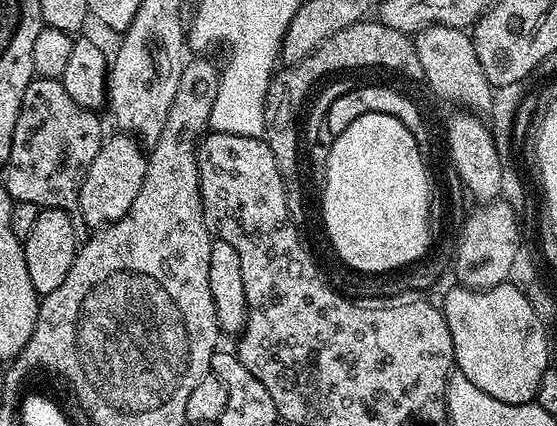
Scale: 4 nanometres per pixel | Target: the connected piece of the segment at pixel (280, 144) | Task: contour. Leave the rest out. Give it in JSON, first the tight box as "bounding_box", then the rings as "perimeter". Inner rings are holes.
{"bounding_box":[264,20,421,174],"perimeter":[[[361,20],[342,28],[336,35],[330,36],[312,53],[301,59],[277,69],[272,75],[272,83],[266,92],[266,104],[264,105],[264,143],[274,152],[274,158],[279,158],[278,163],[283,167],[284,174],[295,173],[293,170],[293,155],[295,153],[295,131],[293,119],[296,106],[304,90],[308,89],[308,83],[316,78],[317,74],[323,74],[325,70],[335,69],[339,66],[353,66],[360,63],[384,62],[407,69],[413,74],[419,75],[421,65],[418,64],[418,52],[416,43],[411,37],[378,20]]]}

